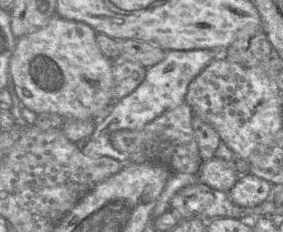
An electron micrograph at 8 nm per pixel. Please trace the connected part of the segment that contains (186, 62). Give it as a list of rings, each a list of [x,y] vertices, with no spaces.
[[[208,49],[168,50],[158,64],[148,67],[143,82],[128,96],[119,100],[102,121],[96,121],[94,132],[82,152],[89,157],[108,156],[124,163],[132,163],[128,156],[116,150],[109,139],[116,130],[140,130],[163,112],[185,102],[188,86],[212,61],[221,57],[223,51]]]

